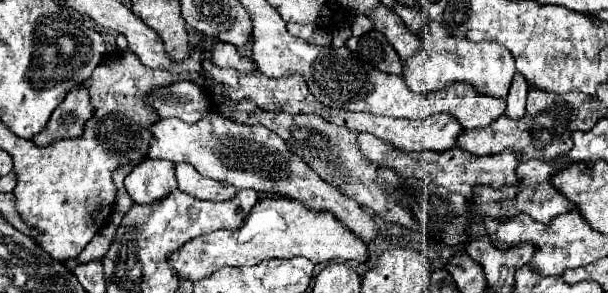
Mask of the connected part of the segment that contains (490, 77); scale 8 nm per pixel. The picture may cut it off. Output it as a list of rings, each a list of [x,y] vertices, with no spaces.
[[[430,22],[422,36],[422,50],[406,62],[402,78],[406,80],[408,88],[418,94],[440,90],[450,82],[466,82],[472,84],[480,94],[506,98],[514,74],[516,74],[514,58],[510,50],[506,50],[504,46],[496,42],[470,42],[466,38],[456,42],[436,22]]]

